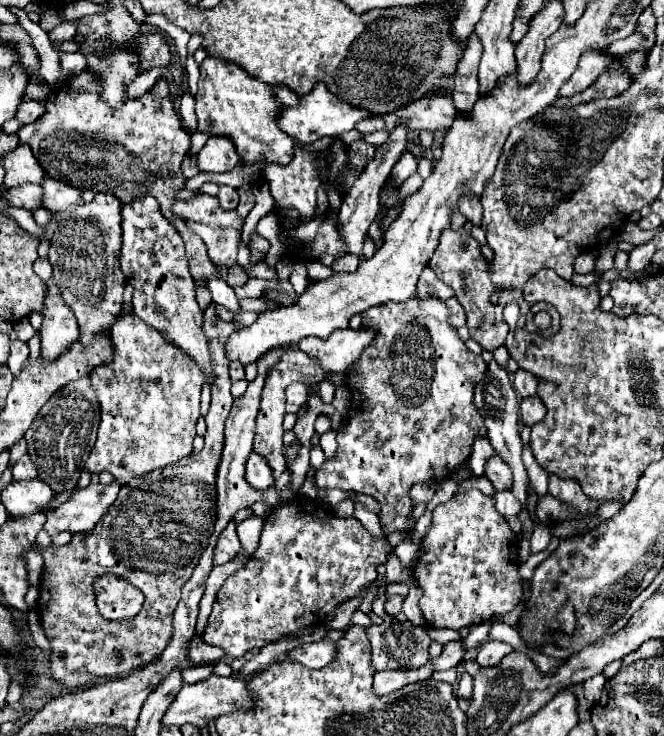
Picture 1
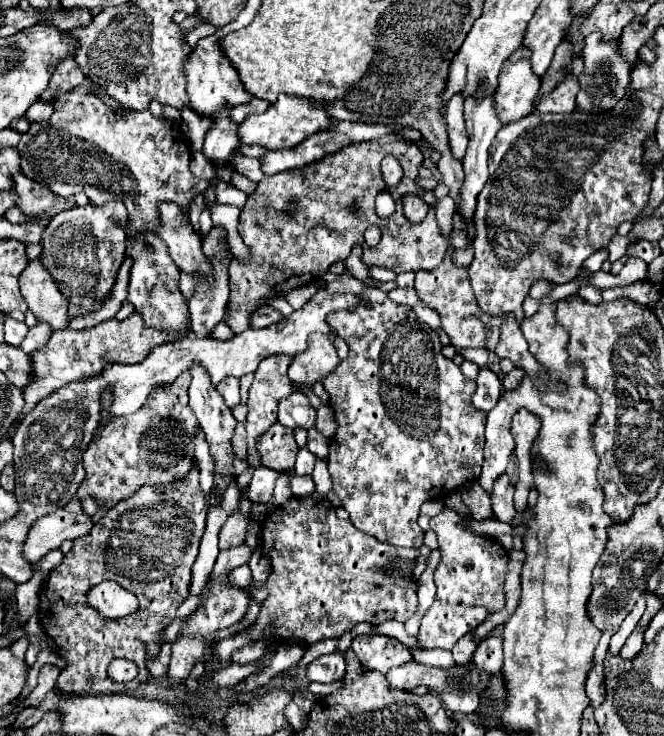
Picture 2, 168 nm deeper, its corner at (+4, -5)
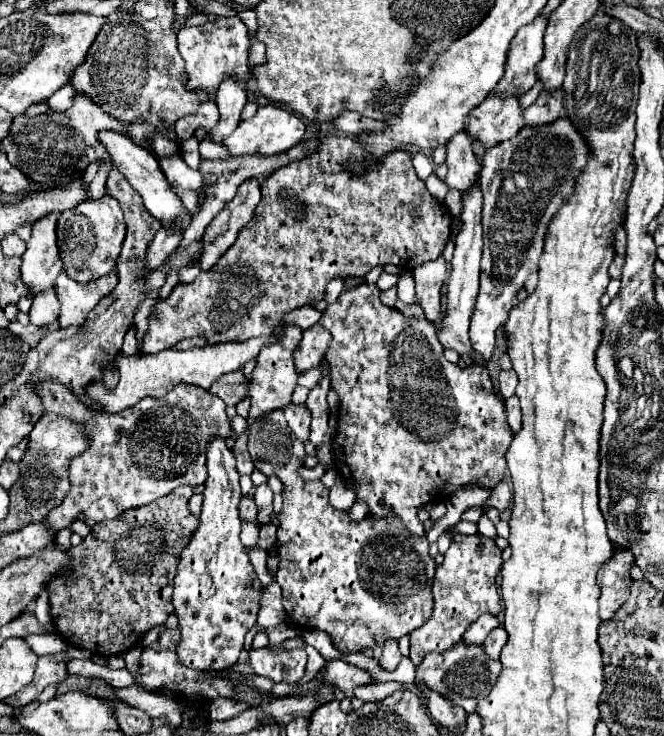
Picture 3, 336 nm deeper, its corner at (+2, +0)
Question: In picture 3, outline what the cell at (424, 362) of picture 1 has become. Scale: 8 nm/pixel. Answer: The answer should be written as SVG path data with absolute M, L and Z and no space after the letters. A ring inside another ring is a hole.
M360 284L354 290L344 290L338 300L334 304L330 304L320 318L320 324L332 334L332 342L330 348L326 350L326 362L332 366L332 390L336 390L340 404L338 404L338 426L336 426L336 438L332 440L332 448L336 454L336 470L340 472L342 478L350 480L356 488L358 488L358 500L368 502L370 506L370 514L372 516L386 516L386 514L394 514L398 518L402 518L402 522L406 524L406 528L416 534L416 536L424 536L424 528L422 522L416 518L416 510L420 506L426 506L430 502L441 501L445 495L450 496L452 492L456 492L458 488L464 486L480 486L480 488L494 488L496 484L500 484L506 478L506 462L504 462L504 454L512 442L512 430L506 424L506 414L504 414L504 402L502 398L496 394L492 380L488 376L488 370L484 366L466 366L466 368L458 368L456 364L448 362L444 358L444 348L438 342L436 336L436 328L432 322L418 318L418 316L404 316L402 312L388 308L380 302L380 290L376 284Z

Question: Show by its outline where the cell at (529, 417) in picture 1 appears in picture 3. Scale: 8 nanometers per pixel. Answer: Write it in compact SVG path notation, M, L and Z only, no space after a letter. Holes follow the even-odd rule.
M512 396L506 400L506 416L508 416L508 424L512 428L512 432L516 434L520 430L520 424L522 424L522 414L520 414L520 404L518 404L518 398Z

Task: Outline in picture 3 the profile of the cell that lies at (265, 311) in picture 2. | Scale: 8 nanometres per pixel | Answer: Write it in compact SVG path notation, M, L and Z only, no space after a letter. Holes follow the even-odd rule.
M306 306L306 308L298 308L298 310L288 312L288 314L284 316L284 322L298 324L298 326L302 326L302 328L306 330L306 328L310 328L312 324L316 324L316 322L320 320L320 316L322 316L322 314L320 314L316 308Z

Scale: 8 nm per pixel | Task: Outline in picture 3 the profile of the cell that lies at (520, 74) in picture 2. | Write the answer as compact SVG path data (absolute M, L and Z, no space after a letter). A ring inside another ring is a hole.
M498 96L486 98L470 116L466 116L466 128L470 140L482 142L484 148L492 148L502 140L510 140L522 130L524 118L516 96L500 100Z

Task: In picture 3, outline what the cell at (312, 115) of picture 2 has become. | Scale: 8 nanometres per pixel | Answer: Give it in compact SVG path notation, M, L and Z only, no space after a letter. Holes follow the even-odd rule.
M260 106L254 114L254 118L250 120L242 120L238 124L238 128L226 136L226 140L222 140L222 144L228 148L230 156L250 156L250 154L260 154L260 156L274 156L274 154L280 154L280 152L286 152L290 148L294 148L300 138L304 136L304 122L302 118L286 112L284 108L280 106Z

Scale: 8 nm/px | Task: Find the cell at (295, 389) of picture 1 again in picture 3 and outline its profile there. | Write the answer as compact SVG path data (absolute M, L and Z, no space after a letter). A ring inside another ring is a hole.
M288 404L284 408L284 416L288 420L288 426L292 428L292 432L302 440L306 442L308 440L308 434L310 434L310 412L304 404L300 406L294 406L294 404Z

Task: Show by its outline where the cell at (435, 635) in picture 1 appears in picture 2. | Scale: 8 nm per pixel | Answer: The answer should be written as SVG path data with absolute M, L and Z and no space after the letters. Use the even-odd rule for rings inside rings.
M388 620L380 625L376 625L370 635L374 635L375 633L394 637L408 647L418 646L416 638L406 635L404 624L396 620Z

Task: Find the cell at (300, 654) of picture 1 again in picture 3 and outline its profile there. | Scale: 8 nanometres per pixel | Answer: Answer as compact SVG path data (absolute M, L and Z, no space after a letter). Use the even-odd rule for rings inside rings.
M334 660L334 662L328 662L326 664L324 682L340 688L352 700L354 698L354 688L356 686L372 684L372 676L366 670L360 670L356 666L350 666L344 660Z

